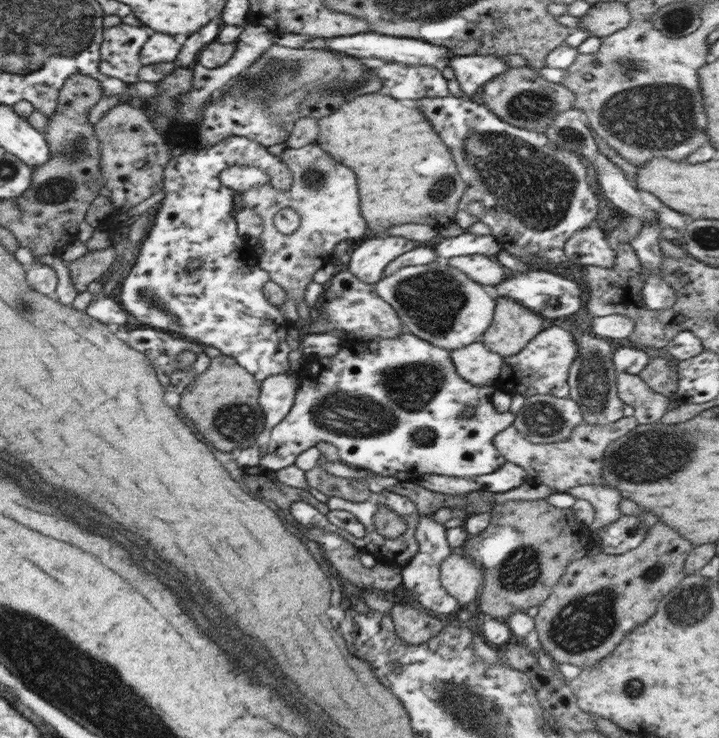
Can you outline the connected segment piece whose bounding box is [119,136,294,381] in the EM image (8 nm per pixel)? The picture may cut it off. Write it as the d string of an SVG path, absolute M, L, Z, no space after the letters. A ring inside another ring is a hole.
M229 136L210 147L199 150L189 150L182 154L182 156L178 156L178 158L170 159L163 173L164 198L159 205L153 209L151 223L147 229L146 235L137 247L134 262L131 264L129 273L121 282L122 286L120 286L119 302L122 307L131 314L131 316L136 316L140 322L144 320L144 324L148 324L148 326L152 326L152 328L162 328L162 330L170 330L170 332L180 332L180 334L188 336L190 340L194 338L194 340L198 340L198 342L202 342L202 344L208 344L208 346L212 346L212 348L218 348L222 355L236 359L236 362L242 368L245 368L248 372L252 373L256 380L265 381L270 375L284 373L284 371L286 371L286 373L291 373L290 362L288 361L291 349L286 341L286 332L288 332L288 328L293 326L293 322L285 316L284 311L280 312L278 305L271 304L264 297L262 286L270 280L270 275L265 271L257 269L259 259L254 252L254 245L247 243L236 231L234 190L232 190L232 188L220 186L218 179L219 173L222 170L235 166L254 166L255 168L260 168L261 170L268 172L271 175L268 187L282 189L282 191L284 191L284 189L290 189L290 186L292 186L292 179L294 179L289 172L289 169L285 166L284 162L282 162L280 156L268 153L266 145L243 136ZM192 259L202 261L199 262L198 270L194 270L194 272L186 272L186 269L188 269L186 268L186 265L188 265L188 261L192 261Z

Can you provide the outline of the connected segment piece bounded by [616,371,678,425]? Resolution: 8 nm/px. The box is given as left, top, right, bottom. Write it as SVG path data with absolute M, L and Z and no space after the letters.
M618 372L617 395L624 404L632 406L639 425L662 423L662 417L678 407L672 404L672 396L653 391L638 375Z

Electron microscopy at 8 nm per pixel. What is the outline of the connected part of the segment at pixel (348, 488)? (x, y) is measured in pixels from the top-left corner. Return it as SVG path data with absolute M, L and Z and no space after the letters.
M322 466L305 471L305 475L310 487L320 490L328 497L364 502L373 494L367 480L336 477Z

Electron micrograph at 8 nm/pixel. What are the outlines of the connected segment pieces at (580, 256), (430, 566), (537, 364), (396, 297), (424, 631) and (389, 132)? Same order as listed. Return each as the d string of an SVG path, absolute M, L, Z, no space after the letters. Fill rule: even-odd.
M593 224L584 230L574 232L566 241L565 253L567 262L572 266L602 266L612 268L616 260L616 251L608 245L606 234L600 226Z
M419 515L418 526L416 526L415 540L419 545L418 550L413 557L409 560L406 567L402 568L403 584L414 596L415 600L422 608L437 612L437 614L450 614L454 612L460 604L457 600L442 587L440 581L440 569L444 559L448 558L452 549L447 542L447 529L444 523L434 521L433 515Z
M562 326L545 328L532 338L518 354L503 357L500 375L493 387L495 390L508 392L511 396L514 394L520 394L523 397L534 394L551 394L557 397L568 397L570 367L576 355L578 355L576 338L570 332L562 330Z
M436 258L425 265L405 266L390 276L383 276L374 285L380 298L394 308L406 331L418 338L426 339L426 342L434 346L448 350L468 346L470 343L481 341L482 335L492 324L496 299L484 290L484 286L476 284L468 275L448 265L447 259Z
M394 600L390 612L397 635L410 645L422 645L436 636L445 626L438 617L422 613L411 602Z
M384 94L358 96L322 118L316 142L338 162L358 174L362 216L372 232L416 222L441 228L455 222L456 208L466 184L446 143L434 134L424 114ZM438 188L438 190L418 190Z

